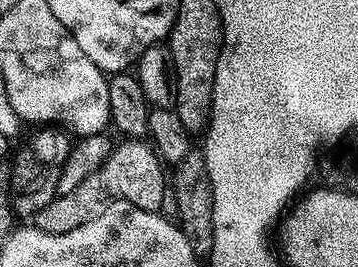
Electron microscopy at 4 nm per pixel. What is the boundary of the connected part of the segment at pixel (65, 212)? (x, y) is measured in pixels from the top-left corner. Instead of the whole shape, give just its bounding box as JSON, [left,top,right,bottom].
[33,140,169,234]

